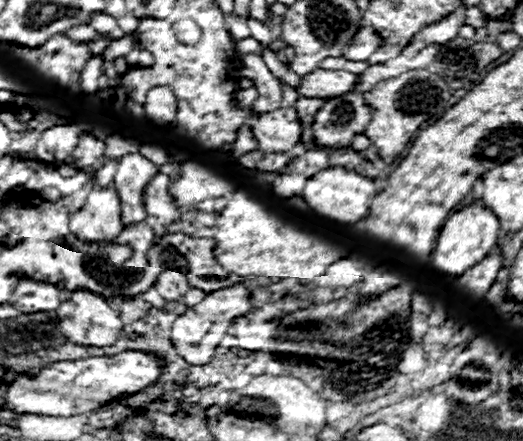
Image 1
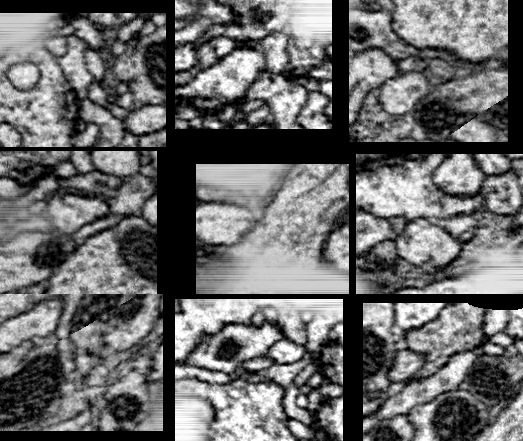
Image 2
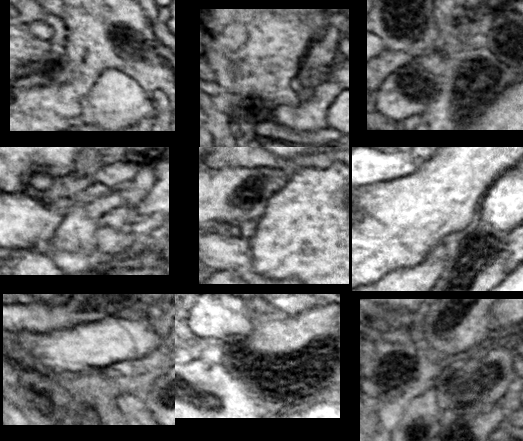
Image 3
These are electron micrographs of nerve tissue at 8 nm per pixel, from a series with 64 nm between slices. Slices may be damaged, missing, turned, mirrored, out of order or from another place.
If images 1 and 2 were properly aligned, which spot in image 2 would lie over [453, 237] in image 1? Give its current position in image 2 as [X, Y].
[339, 251]

